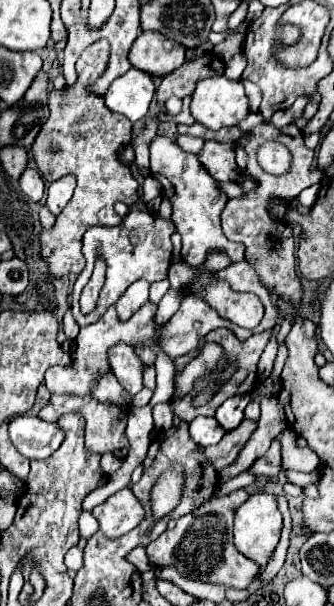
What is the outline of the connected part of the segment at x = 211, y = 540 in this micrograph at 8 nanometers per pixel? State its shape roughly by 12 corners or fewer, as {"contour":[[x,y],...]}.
{"contour":[[248,491],[214,511],[178,519],[148,549],[202,583],[246,589],[260,567],[232,543],[234,511]]}

